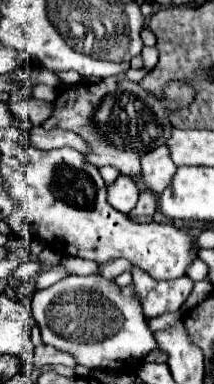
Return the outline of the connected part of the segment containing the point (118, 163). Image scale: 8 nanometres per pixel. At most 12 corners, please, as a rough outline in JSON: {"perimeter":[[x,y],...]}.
{"perimeter":[[123,73],[57,87],[43,127],[75,131],[87,163],[137,177],[169,139],[185,83],[155,99]]}

